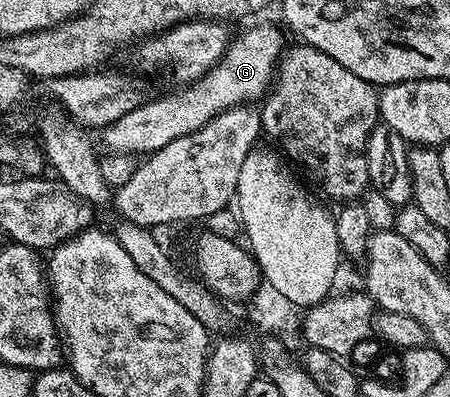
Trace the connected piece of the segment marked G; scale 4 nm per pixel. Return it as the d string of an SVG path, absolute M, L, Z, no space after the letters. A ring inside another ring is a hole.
M255 25L252 29L245 30L236 41L234 38L230 42L226 55L200 81L188 84L179 94L159 97L156 101L148 100L133 111L121 115L121 119L102 130L101 137L107 148L106 152L128 155L156 153L161 147L165 147L165 143L173 143L175 137L184 137L197 131L219 113L266 98L276 80L279 63L285 53L284 30L276 25Z

